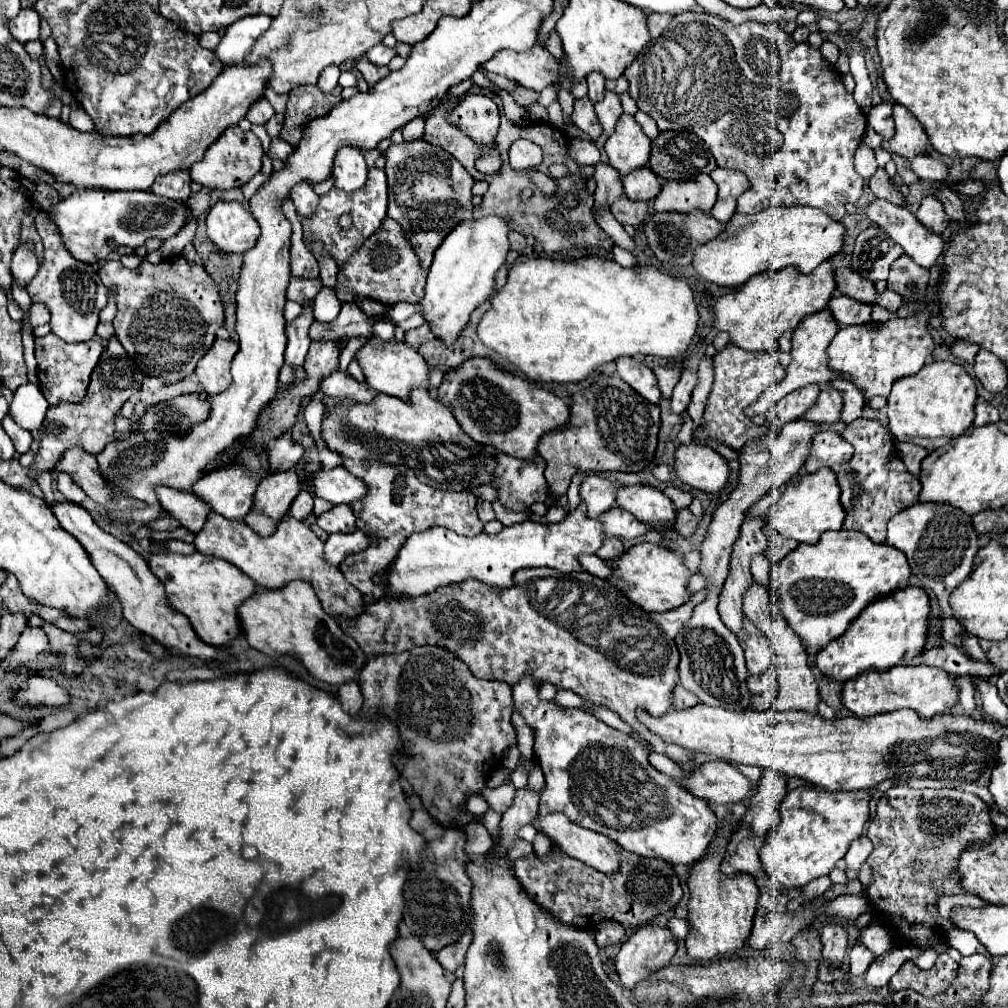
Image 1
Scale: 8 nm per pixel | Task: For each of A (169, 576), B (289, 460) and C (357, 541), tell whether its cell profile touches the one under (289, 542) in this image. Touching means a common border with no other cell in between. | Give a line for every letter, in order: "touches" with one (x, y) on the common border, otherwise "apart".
A: touches (232, 565)
B: apart
C: touches (325, 559)

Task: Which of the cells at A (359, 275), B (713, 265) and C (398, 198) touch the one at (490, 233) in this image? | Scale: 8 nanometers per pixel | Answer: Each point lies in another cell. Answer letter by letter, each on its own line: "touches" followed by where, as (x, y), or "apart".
A: touches (421, 297)
B: apart
C: touches (444, 238)

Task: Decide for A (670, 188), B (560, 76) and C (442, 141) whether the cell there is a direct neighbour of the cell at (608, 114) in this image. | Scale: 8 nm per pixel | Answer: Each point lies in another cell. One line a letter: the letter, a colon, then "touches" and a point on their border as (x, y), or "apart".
A: apart
B: apart
C: apart

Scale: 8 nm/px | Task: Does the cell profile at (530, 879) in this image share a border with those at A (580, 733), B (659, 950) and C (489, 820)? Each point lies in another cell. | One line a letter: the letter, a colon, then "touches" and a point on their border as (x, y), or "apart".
A: touches (647, 856)
B: touches (641, 925)
C: apart

